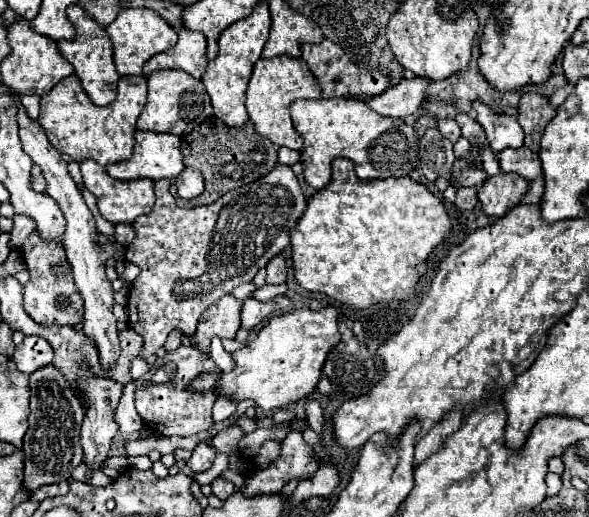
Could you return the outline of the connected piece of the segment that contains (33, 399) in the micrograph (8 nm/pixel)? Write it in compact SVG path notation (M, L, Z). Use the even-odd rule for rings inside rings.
M48 364L30 374L30 428L24 436L24 482L26 490L36 490L44 484L64 482L70 472L82 462L80 428L84 408L74 394L74 388L66 382L62 372Z

